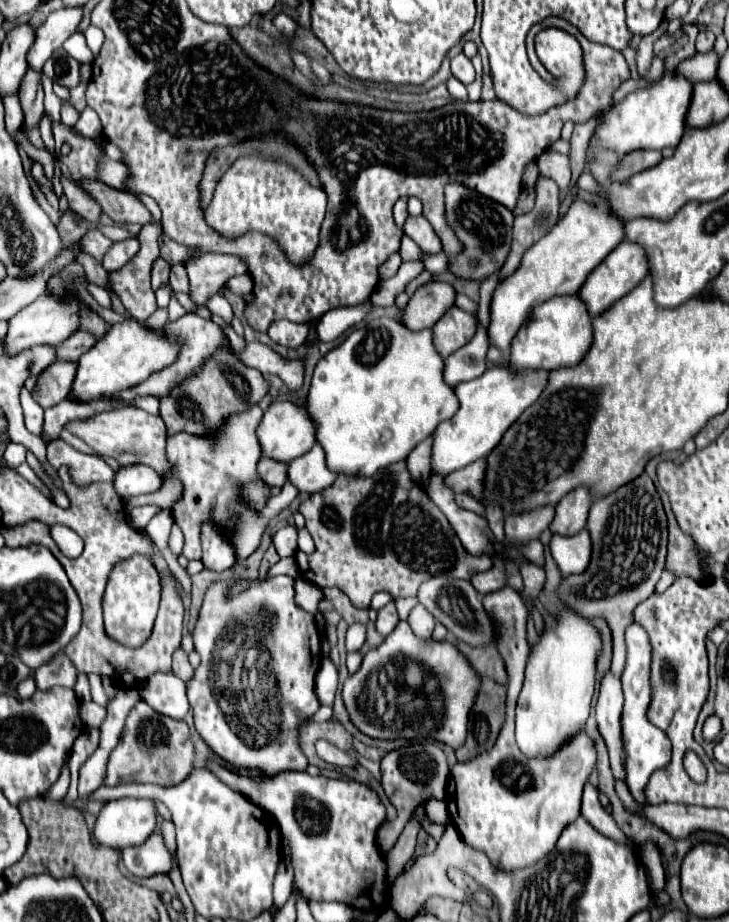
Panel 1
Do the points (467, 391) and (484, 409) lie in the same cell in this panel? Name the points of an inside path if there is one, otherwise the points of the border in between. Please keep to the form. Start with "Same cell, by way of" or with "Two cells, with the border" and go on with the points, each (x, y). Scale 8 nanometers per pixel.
Same cell, by way of (469, 403)

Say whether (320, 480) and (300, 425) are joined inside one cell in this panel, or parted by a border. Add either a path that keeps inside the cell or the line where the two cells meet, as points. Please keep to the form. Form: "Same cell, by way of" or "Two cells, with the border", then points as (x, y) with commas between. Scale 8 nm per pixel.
Two cells, with the border (289, 463), (292, 462), (292, 460), (295, 460), (297, 457), (303, 456), (305, 453), (308, 453), (314, 447), (314, 444), (317, 441)

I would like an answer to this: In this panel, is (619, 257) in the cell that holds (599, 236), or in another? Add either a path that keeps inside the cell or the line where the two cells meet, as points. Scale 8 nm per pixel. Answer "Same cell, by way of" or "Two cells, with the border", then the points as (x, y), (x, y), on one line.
Two cells, with the border (577, 294), (585, 284), (588, 276), (625, 239)

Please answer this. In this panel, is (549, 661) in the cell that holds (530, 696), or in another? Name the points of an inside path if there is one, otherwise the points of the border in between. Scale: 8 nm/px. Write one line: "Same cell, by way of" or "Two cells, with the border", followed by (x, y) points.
Same cell, by way of (547, 679)

